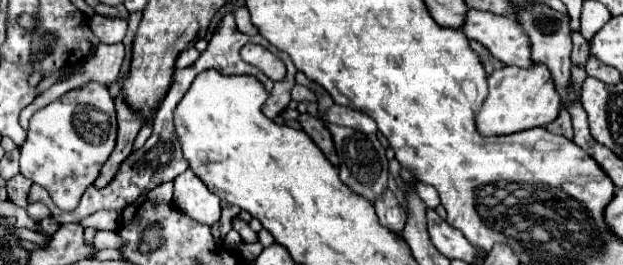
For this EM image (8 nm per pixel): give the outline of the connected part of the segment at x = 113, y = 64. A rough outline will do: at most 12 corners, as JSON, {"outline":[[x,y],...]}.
{"outline":[[100,42],[67,80],[45,90],[21,112],[29,126],[35,110],[91,82],[115,82],[125,48]]}

